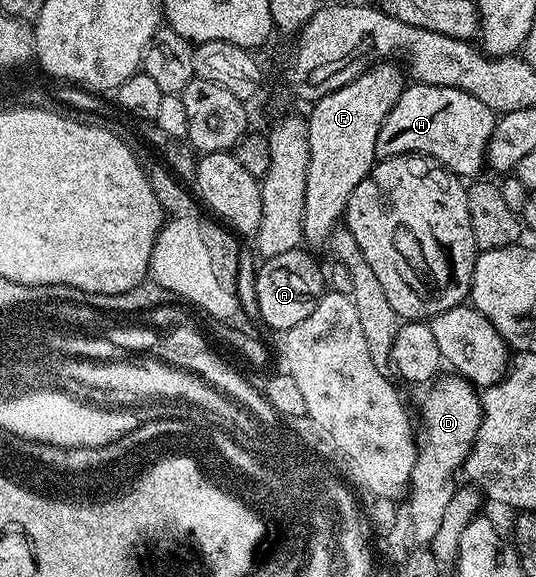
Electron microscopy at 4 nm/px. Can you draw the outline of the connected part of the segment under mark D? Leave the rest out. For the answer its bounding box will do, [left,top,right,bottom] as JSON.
[407,375,482,544]

